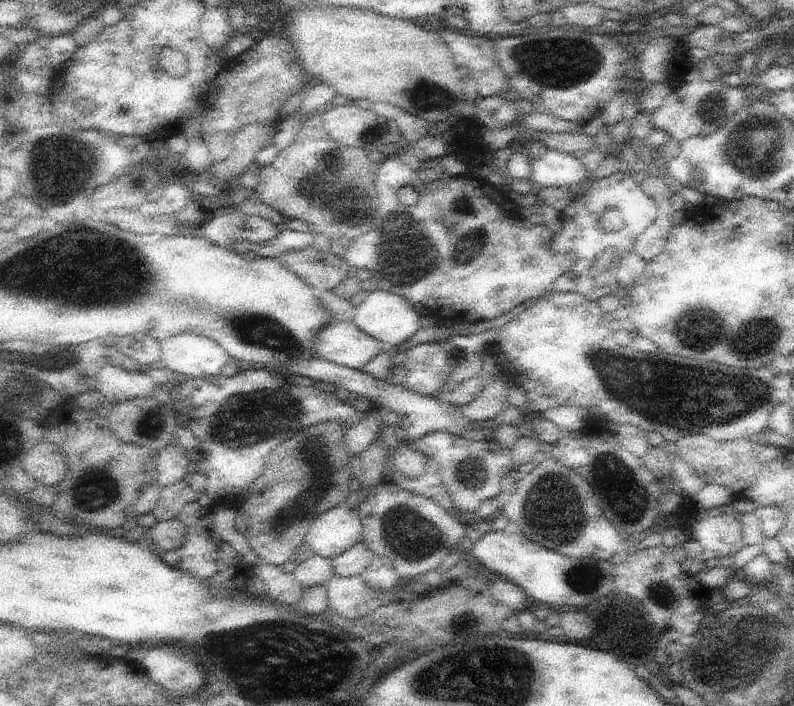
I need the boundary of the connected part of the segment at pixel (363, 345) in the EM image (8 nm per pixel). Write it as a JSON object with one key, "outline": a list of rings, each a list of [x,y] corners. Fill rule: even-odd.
{"outline":[[[332,320],[315,340],[315,356],[359,371],[386,346],[360,330],[354,322]]]}

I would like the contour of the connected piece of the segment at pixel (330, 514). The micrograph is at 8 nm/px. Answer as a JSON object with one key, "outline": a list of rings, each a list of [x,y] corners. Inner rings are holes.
{"outline":[[[344,503],[315,518],[307,532],[307,543],[316,555],[336,558],[363,537],[359,510]]]}

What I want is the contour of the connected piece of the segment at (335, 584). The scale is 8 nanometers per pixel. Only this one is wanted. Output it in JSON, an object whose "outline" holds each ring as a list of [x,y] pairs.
{"outline":[[[334,575],[327,582],[329,606],[340,618],[356,620],[372,614],[384,603],[395,600],[394,591],[380,592],[374,590],[360,577],[341,577]]]}

